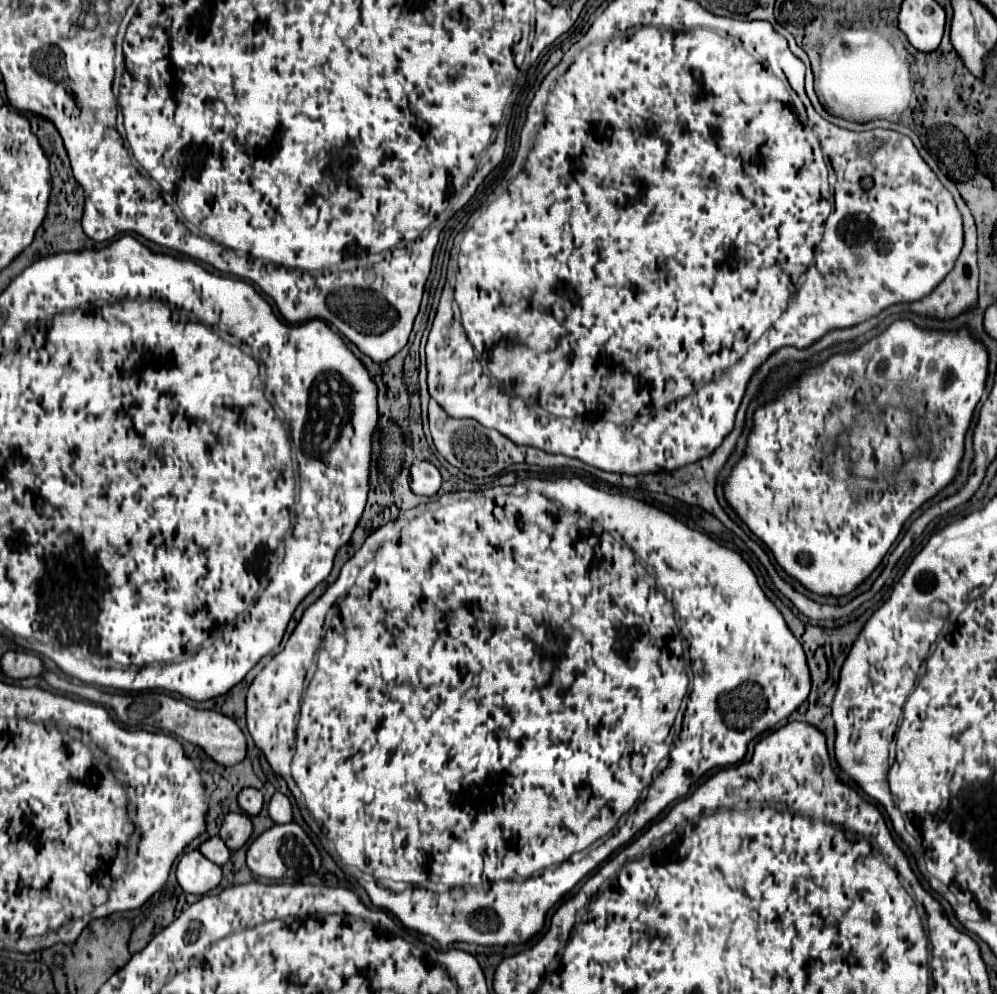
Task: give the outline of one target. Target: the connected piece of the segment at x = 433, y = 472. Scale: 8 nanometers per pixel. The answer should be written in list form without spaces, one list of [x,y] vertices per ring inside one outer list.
[[[415,461],[411,467],[411,489],[415,495],[433,497],[441,487],[441,473],[429,461]]]

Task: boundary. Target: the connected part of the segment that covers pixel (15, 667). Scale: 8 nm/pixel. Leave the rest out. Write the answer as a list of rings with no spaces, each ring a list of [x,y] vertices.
[[[21,651],[5,653],[1,659],[1,669],[5,671],[7,677],[13,677],[13,679],[35,677],[45,671],[43,661],[37,655],[29,655],[29,653],[21,653]]]

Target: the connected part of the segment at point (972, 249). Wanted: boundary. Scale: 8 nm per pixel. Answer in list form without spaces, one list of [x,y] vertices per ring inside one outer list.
[[[941,179],[941,181],[943,181],[943,185],[951,191],[951,195],[953,195],[953,199],[955,199],[955,203],[957,203],[957,209],[959,209],[961,215],[963,215],[963,235],[965,235],[963,251],[959,253],[961,257],[957,257],[955,267],[947,273],[947,277],[945,277],[927,297],[923,297],[921,301],[909,303],[905,309],[915,311],[915,313],[921,313],[921,315],[931,315],[931,317],[945,317],[945,319],[949,319],[949,317],[955,317],[955,315],[963,313],[965,309],[969,309],[969,307],[973,307],[973,305],[977,303],[977,277],[979,277],[979,273],[977,273],[977,231],[975,231],[973,217],[971,217],[967,205],[961,201],[961,195],[957,193],[955,185],[953,185],[949,179]]]

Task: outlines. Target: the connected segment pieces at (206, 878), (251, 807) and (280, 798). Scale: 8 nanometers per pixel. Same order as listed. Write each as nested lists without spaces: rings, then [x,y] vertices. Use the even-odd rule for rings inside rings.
[[[197,849],[185,853],[177,865],[179,885],[193,895],[207,895],[221,883],[221,867],[207,861]]]
[[[243,789],[239,795],[239,805],[247,815],[259,815],[263,809],[263,793],[257,789]]]
[[[275,793],[269,801],[269,815],[275,823],[291,823],[293,821],[293,805],[289,797],[283,793]]]

